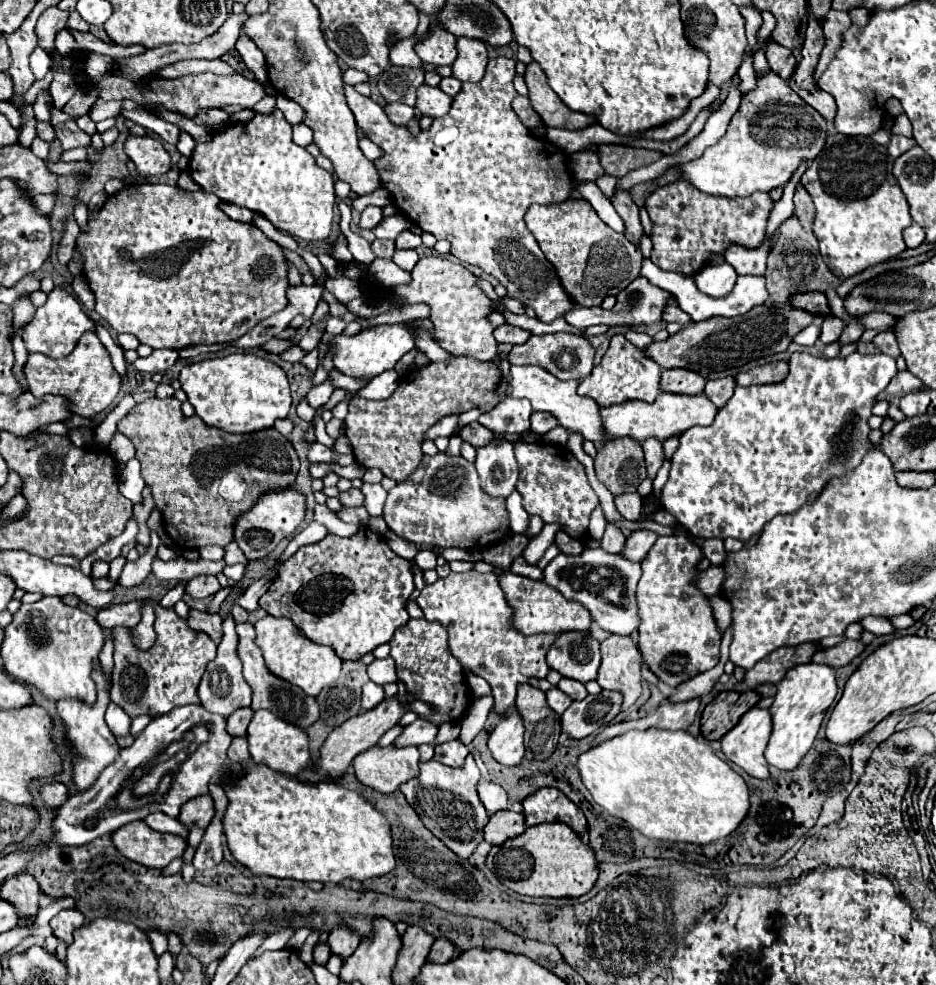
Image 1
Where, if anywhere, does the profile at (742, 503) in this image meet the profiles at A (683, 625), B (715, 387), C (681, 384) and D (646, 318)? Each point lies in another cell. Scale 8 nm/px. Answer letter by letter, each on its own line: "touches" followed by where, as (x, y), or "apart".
A: touches (685, 527)
B: touches (728, 398)
C: apart
D: apart

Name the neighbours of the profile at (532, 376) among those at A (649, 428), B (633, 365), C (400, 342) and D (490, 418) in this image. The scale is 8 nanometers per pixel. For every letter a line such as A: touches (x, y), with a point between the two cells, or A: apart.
A: touches (601, 423)
B: touches (586, 395)
C: apart
D: touches (522, 398)

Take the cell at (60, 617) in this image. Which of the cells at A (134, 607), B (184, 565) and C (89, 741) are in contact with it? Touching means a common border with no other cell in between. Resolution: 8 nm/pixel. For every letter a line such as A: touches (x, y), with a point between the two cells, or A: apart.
A: touches (98, 622)
B: apart
C: touches (81, 699)

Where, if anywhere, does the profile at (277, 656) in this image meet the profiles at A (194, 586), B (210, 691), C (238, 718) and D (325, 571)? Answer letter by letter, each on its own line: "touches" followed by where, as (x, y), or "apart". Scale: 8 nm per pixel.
A: apart
B: apart
C: apart
D: touches (306, 636)

